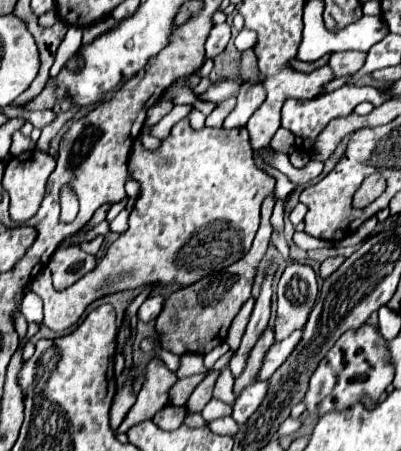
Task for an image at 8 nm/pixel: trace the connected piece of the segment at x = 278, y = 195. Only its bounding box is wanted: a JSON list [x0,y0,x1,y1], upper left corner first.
[255,152,295,201]

